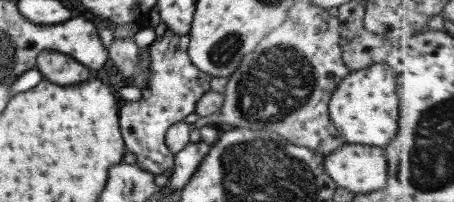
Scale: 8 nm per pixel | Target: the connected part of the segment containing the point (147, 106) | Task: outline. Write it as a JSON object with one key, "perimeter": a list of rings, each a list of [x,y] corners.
{"perimeter":[[[166,28],[162,35],[154,38],[147,46],[148,48],[148,74],[144,78],[144,87],[140,89],[142,97],[137,101],[124,101],[118,109],[118,125],[122,133],[125,149],[136,156],[135,164],[144,171],[153,175],[161,174],[168,168],[173,167],[173,153],[166,147],[164,136],[170,125],[178,123],[186,115],[194,111],[195,103],[209,90],[209,81],[211,76],[201,72],[192,65],[187,54],[188,34],[175,34],[171,29]]]}

